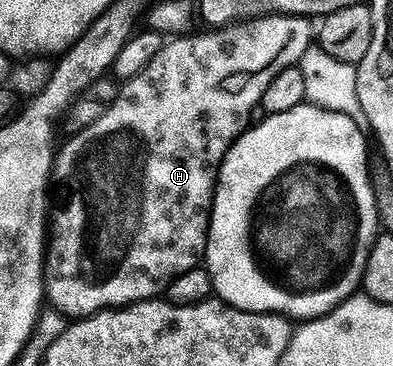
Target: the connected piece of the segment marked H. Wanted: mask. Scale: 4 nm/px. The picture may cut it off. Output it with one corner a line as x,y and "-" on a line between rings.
261,16
251,21
237,22
222,30
207,30
203,36
178,35
170,42
162,43
159,54
147,62
139,74
120,85
121,93
106,107
96,122
91,122
81,132
72,133
69,141
60,145
55,156
55,207
47,229
45,250
45,295
48,303
70,318
90,316
105,308
120,308
137,300
160,297
165,287
179,274
198,267
205,254
209,233
209,205
213,203
213,186
217,179
217,167
227,150
250,127
249,115
260,105
267,82
279,74
279,70
294,67
315,40
315,24
308,16

